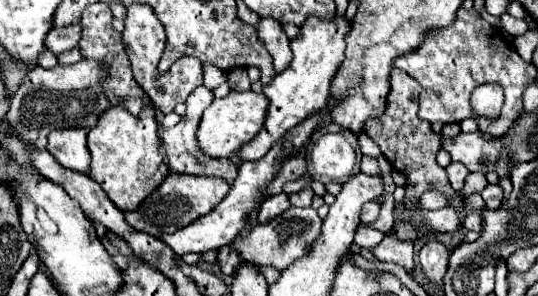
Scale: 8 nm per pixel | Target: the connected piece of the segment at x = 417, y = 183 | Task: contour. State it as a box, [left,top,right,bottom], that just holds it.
[366,68,462,210]

